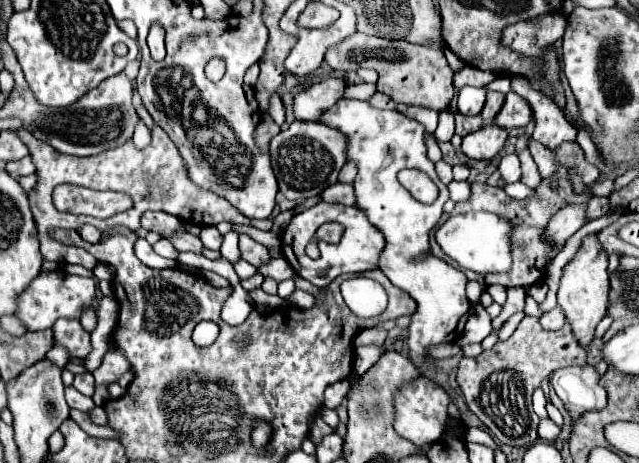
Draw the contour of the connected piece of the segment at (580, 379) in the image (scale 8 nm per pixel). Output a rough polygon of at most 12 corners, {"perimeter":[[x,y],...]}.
{"perimeter":[[592,366],[560,368],[550,382],[572,422],[604,408]]}

